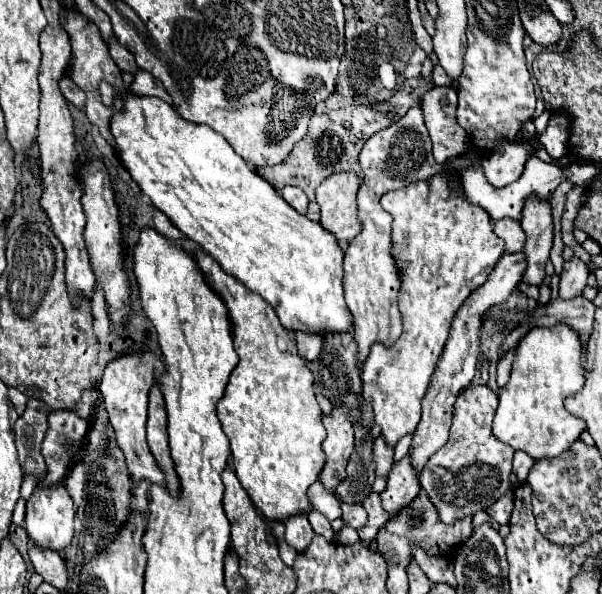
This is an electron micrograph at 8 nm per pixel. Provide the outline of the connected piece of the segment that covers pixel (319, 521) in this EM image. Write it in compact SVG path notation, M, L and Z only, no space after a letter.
M311 511L311 513L307 515L307 519L309 519L309 523L311 523L311 527L313 527L315 535L323 535L327 541L333 541L335 533L333 533L333 529L331 529L329 521L327 521L327 519L325 519L321 513Z

